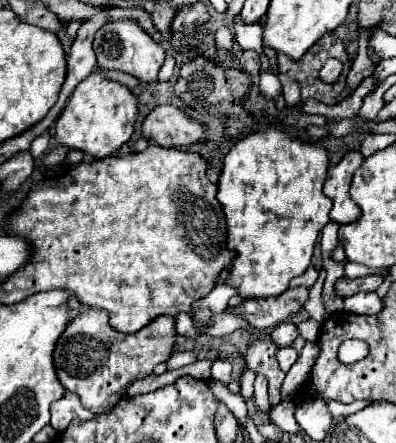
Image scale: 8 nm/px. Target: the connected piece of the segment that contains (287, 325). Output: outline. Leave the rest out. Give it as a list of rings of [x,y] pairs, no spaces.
[[[283,322],[271,330],[271,340],[277,346],[291,346],[297,336],[299,336],[299,330],[293,322]]]

